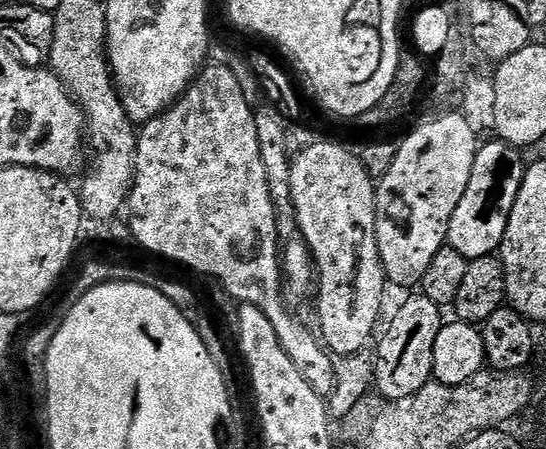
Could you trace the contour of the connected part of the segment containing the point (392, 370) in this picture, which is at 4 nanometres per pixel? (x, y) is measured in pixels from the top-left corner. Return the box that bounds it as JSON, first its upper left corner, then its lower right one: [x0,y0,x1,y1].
[374,292,445,403]

